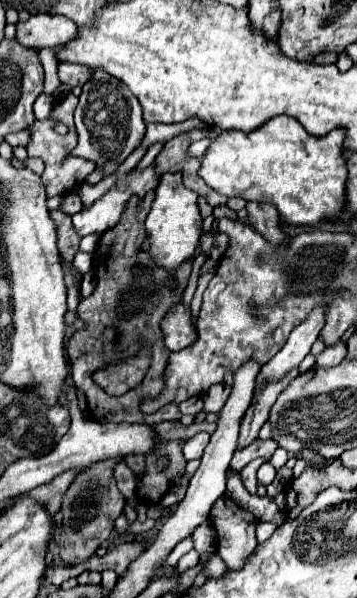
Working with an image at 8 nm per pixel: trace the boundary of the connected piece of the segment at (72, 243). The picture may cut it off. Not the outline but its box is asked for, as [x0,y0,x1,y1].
[51,210,83,284]

